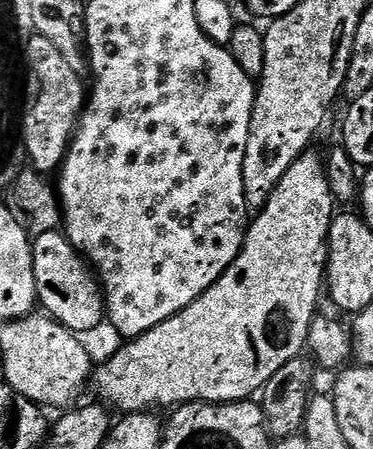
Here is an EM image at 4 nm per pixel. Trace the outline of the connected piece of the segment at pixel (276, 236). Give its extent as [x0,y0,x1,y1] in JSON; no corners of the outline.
[93,151,337,414]

